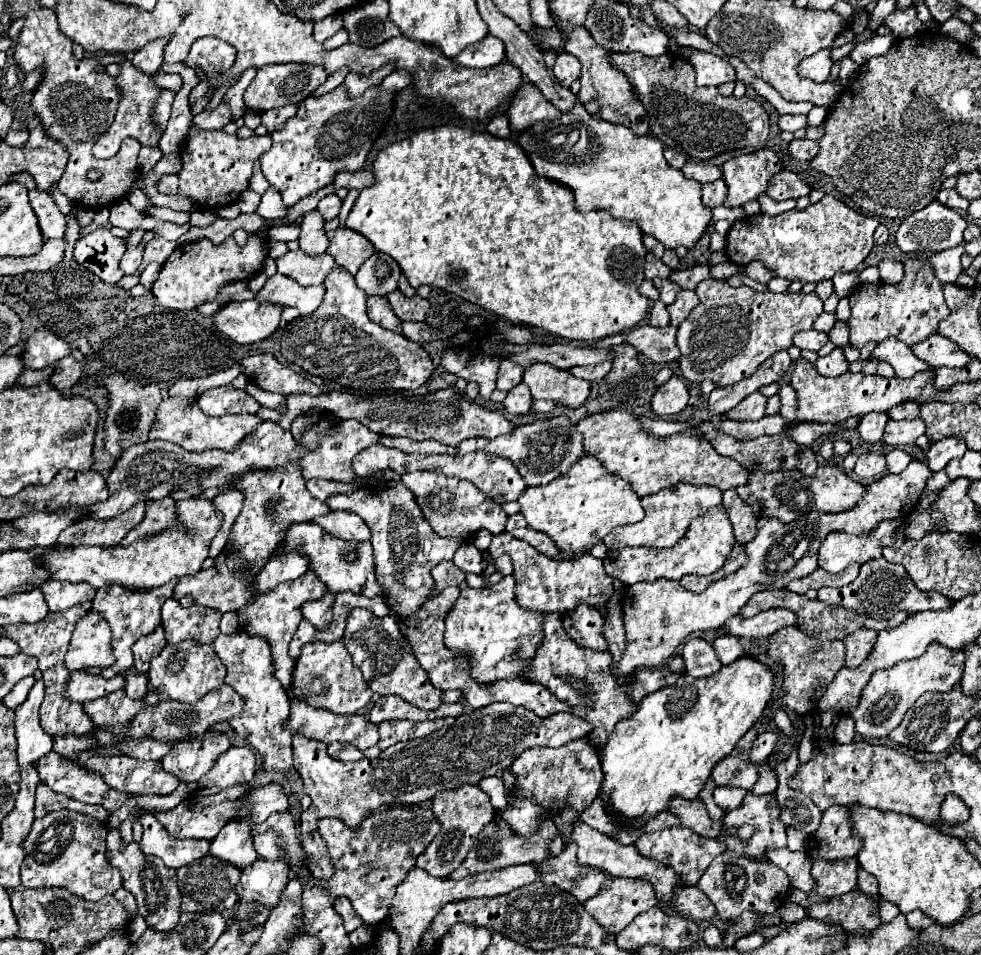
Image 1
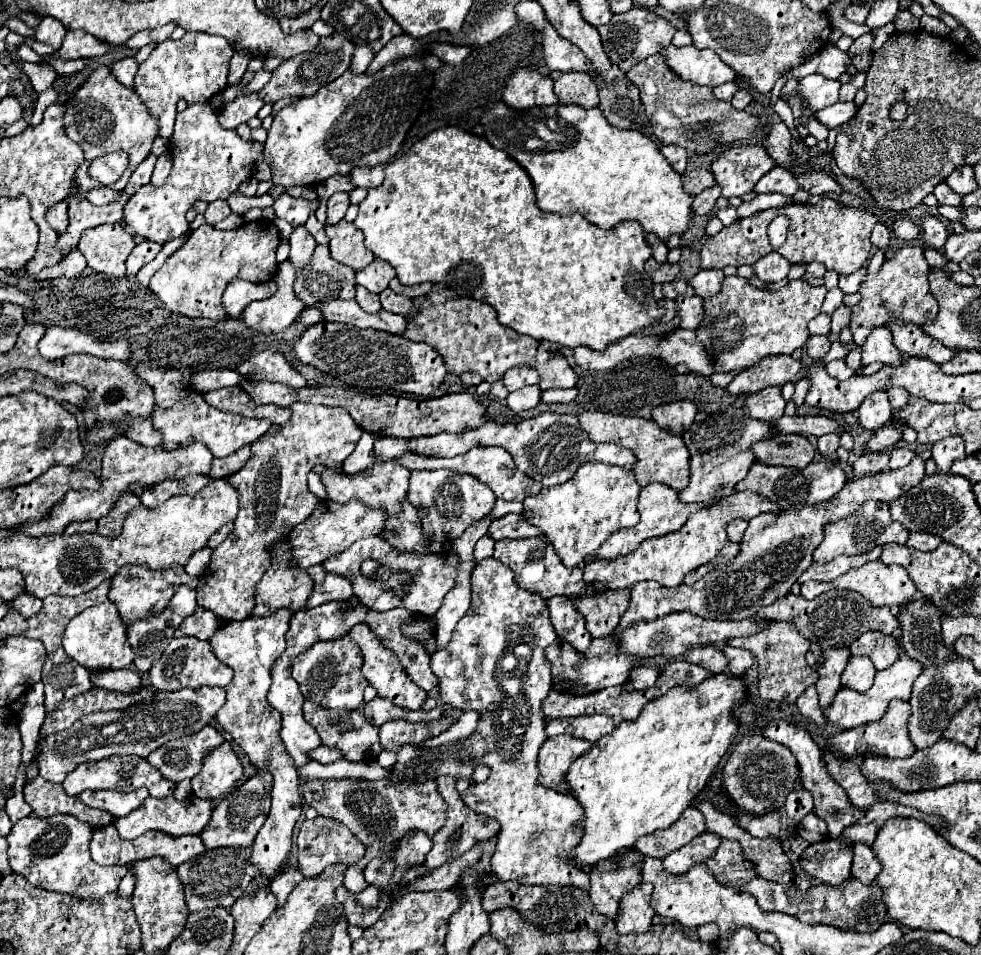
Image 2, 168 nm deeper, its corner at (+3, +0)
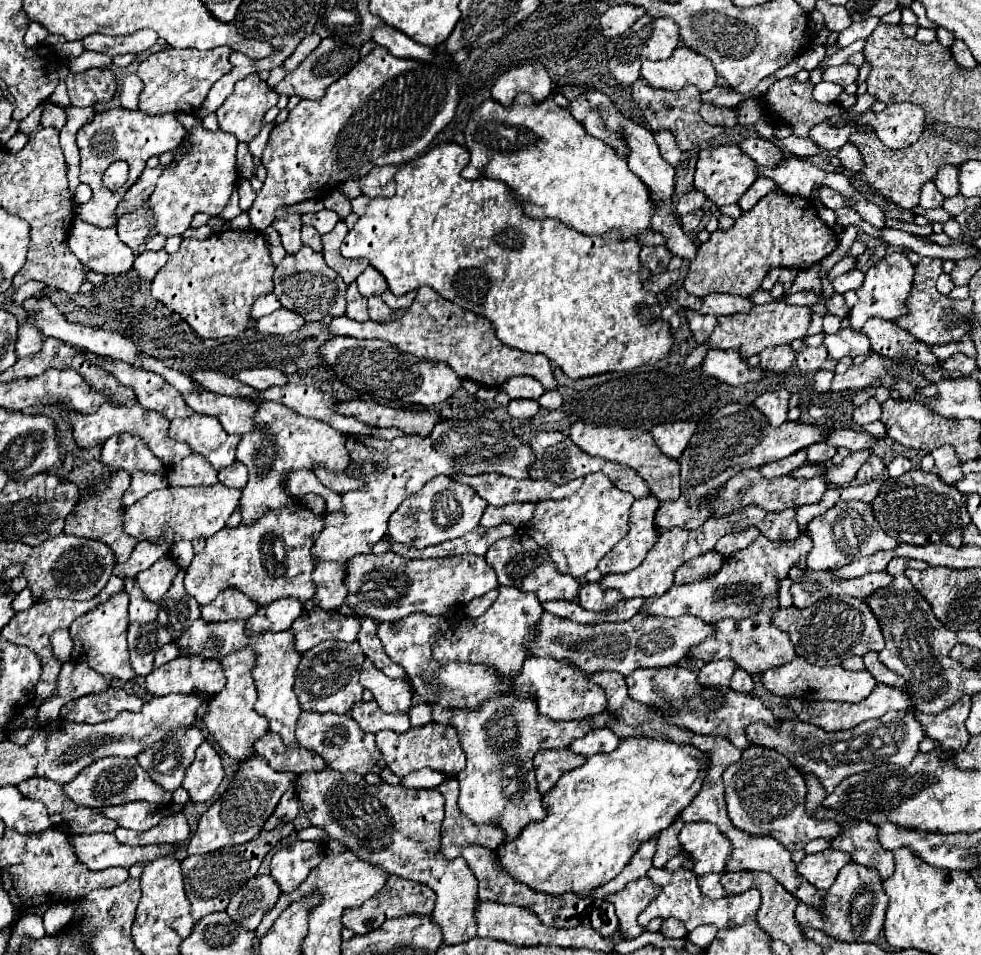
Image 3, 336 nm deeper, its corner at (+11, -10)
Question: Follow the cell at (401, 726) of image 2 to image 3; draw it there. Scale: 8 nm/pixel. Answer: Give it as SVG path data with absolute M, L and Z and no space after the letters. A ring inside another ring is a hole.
M430 722L424 726L410 726L404 734L398 734L392 730L382 730L376 734L376 746L384 754L388 768L400 778L410 772L422 770L422 768L436 770L444 776L456 776L466 766L466 756L456 738L456 728L446 726L446 724Z

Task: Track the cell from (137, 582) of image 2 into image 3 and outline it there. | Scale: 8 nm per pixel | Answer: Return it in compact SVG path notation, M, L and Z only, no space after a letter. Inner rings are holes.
M164 556L158 562L154 562L154 566L140 572L136 576L136 580L138 580L138 586L142 588L142 592L146 594L146 598L152 602L158 602L168 592L176 572L178 572L178 564L174 562L174 558Z

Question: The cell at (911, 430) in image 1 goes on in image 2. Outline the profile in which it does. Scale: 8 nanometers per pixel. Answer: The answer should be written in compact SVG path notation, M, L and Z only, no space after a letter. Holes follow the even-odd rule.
M896 420L896 424L884 424L882 428L878 428L874 432L874 436L868 442L868 452L878 452L878 450L886 450L892 448L894 444L898 444L902 440L902 430L906 428L906 422Z

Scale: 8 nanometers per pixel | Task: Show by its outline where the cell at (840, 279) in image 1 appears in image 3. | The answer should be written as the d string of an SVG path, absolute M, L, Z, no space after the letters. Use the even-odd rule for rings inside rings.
M852 268L850 272L834 278L832 286L838 294L844 294L846 290L858 290L862 286L862 280L864 280L864 274L858 268Z

